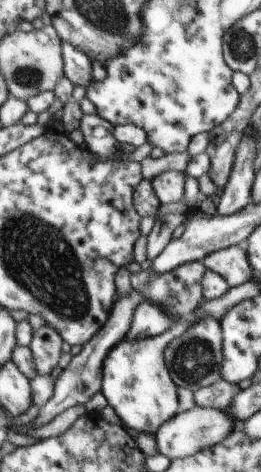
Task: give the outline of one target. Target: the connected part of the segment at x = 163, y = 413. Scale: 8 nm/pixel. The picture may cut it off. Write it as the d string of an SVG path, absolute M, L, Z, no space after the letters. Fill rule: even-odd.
M174 320L172 327L159 336L148 339L124 338L107 356L103 363L102 389L108 405L116 412L122 426L133 434L156 435L160 426L177 415L178 388L168 373L164 350L188 328L183 320Z

